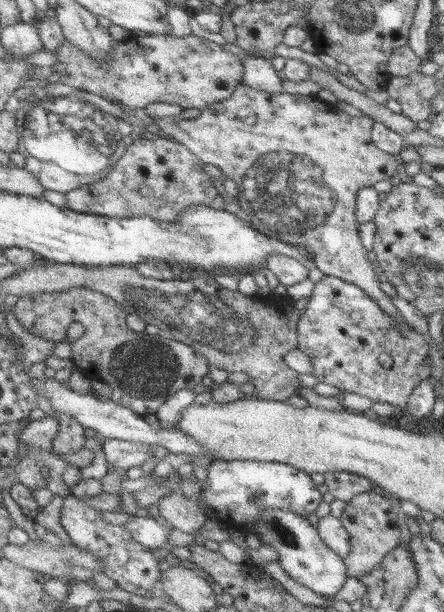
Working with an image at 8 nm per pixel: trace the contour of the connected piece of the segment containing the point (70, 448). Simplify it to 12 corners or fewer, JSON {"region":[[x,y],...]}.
{"region":[[58,414],[61,433],[53,453],[69,456],[87,444],[86,426],[74,416]]}

